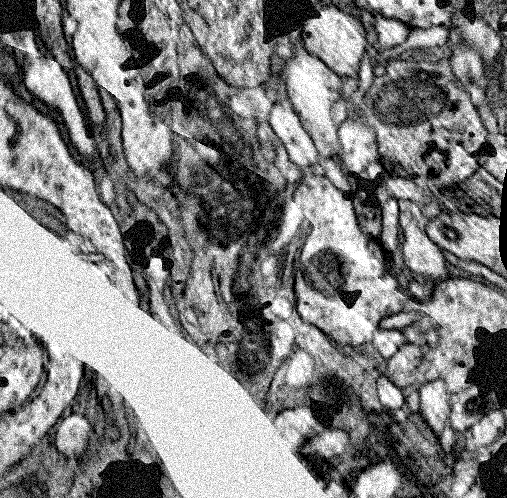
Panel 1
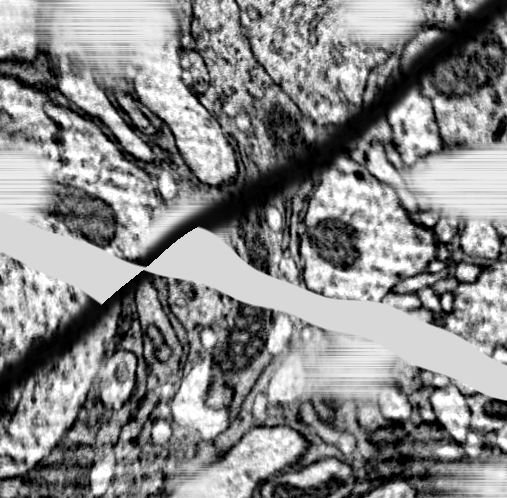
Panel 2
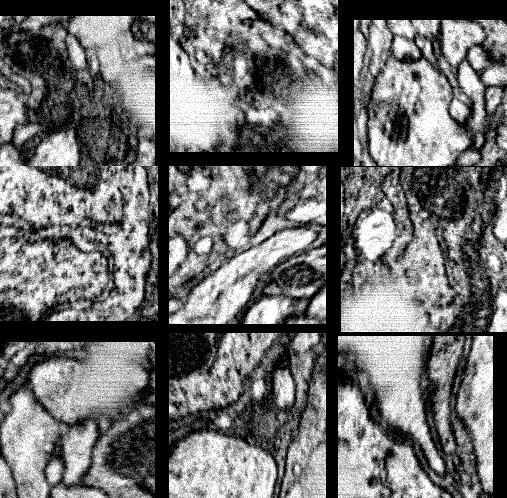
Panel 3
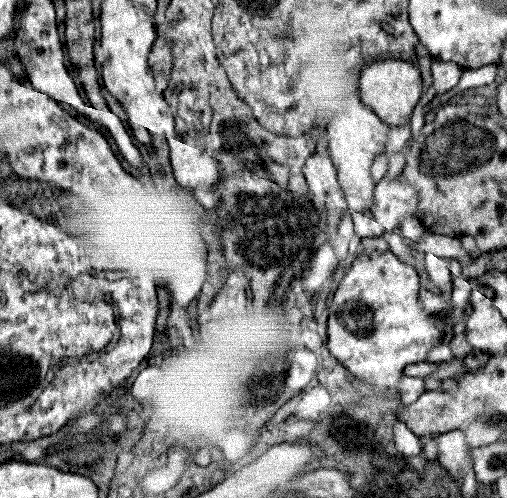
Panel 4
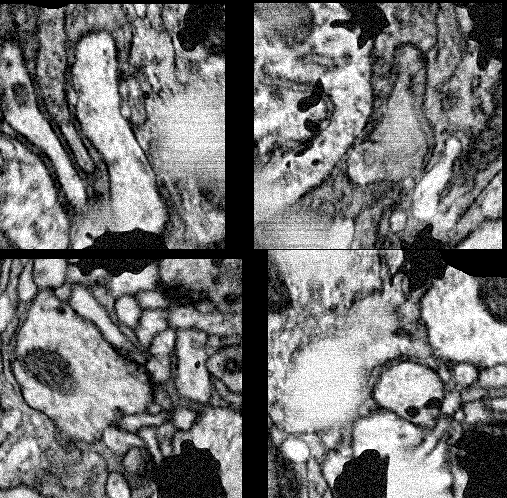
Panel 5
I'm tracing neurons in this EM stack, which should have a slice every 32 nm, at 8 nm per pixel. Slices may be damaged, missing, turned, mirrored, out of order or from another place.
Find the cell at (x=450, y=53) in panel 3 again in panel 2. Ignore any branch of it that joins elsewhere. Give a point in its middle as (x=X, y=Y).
(x=411, y=116)

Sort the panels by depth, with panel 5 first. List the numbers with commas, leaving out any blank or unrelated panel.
5, 2, 1, 4, 3

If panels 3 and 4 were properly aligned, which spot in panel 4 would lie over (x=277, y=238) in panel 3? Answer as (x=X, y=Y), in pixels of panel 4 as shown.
(x=270, y=455)

